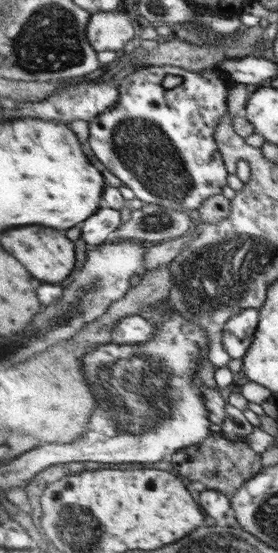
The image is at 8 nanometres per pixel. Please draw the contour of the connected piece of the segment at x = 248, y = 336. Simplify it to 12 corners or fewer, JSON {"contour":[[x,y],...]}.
{"contour":[[259,309],[231,317],[223,344],[232,358],[243,359],[259,325]]}

